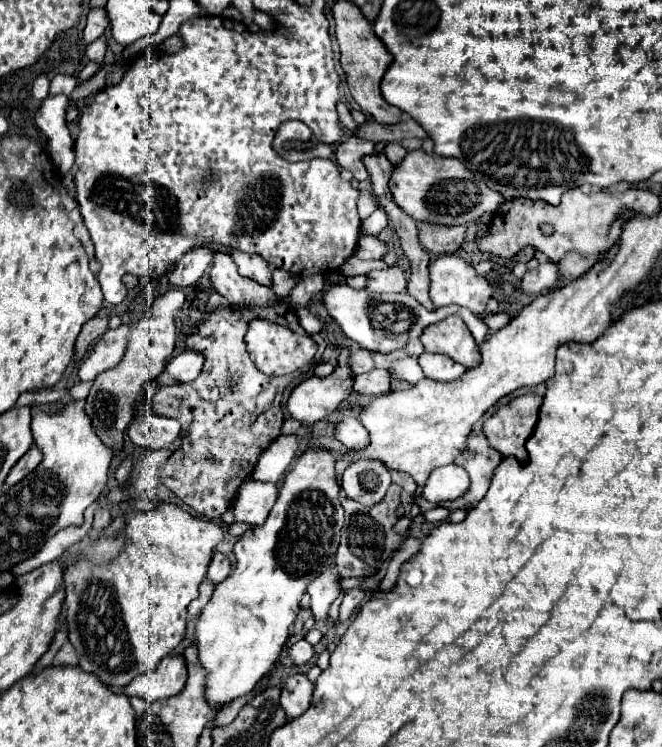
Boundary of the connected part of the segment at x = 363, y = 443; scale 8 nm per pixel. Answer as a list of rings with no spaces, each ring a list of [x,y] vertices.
[[[341,419],[335,425],[335,437],[351,451],[357,451],[361,447],[367,447],[369,443],[369,433],[365,431],[365,427],[361,425],[359,419]]]

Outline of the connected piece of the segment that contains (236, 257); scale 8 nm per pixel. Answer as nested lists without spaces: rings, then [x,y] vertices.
[[[233,249],[231,257],[233,257],[233,261],[239,267],[239,273],[243,277],[249,277],[261,285],[271,285],[271,271],[269,271],[265,259],[261,259],[261,255]]]

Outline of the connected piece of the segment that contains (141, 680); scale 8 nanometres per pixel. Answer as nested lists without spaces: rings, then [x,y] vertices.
[[[181,655],[165,657],[155,671],[135,677],[121,691],[127,697],[143,697],[147,703],[155,703],[159,699],[167,699],[177,695],[185,687],[187,669]]]

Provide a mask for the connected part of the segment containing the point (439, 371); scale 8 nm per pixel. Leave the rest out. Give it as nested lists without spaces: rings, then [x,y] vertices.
[[[423,353],[419,357],[419,365],[425,377],[433,381],[455,381],[467,371],[461,363],[455,363],[447,355],[433,355],[433,353]]]

